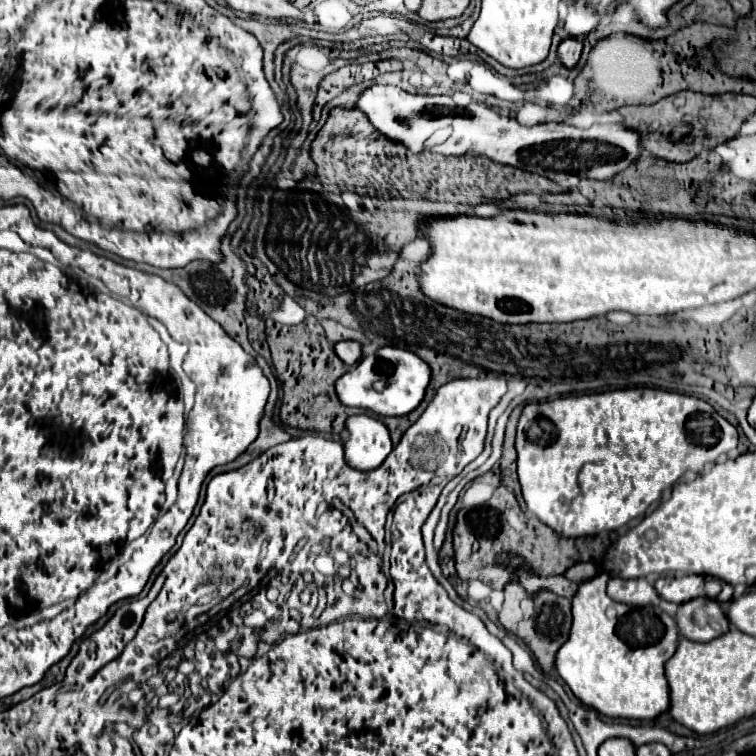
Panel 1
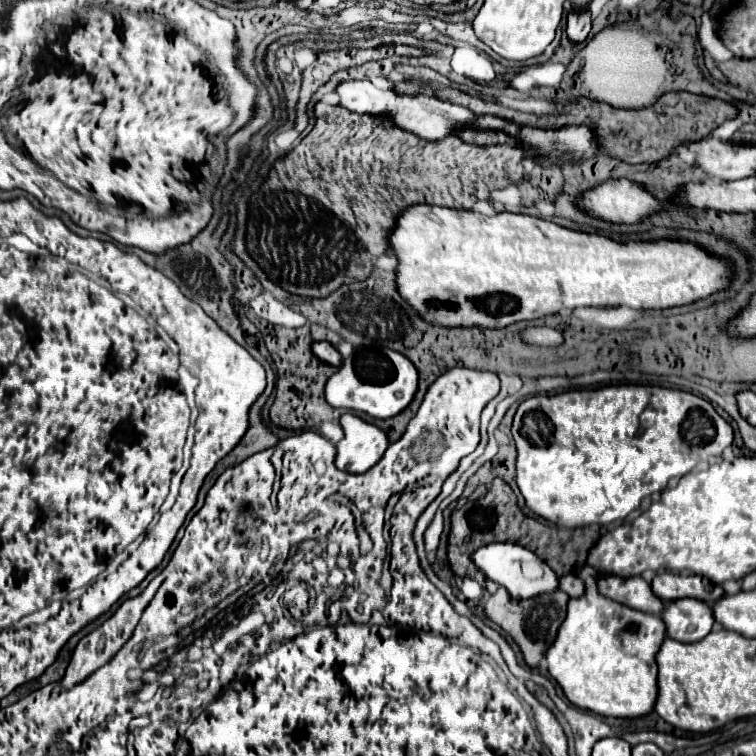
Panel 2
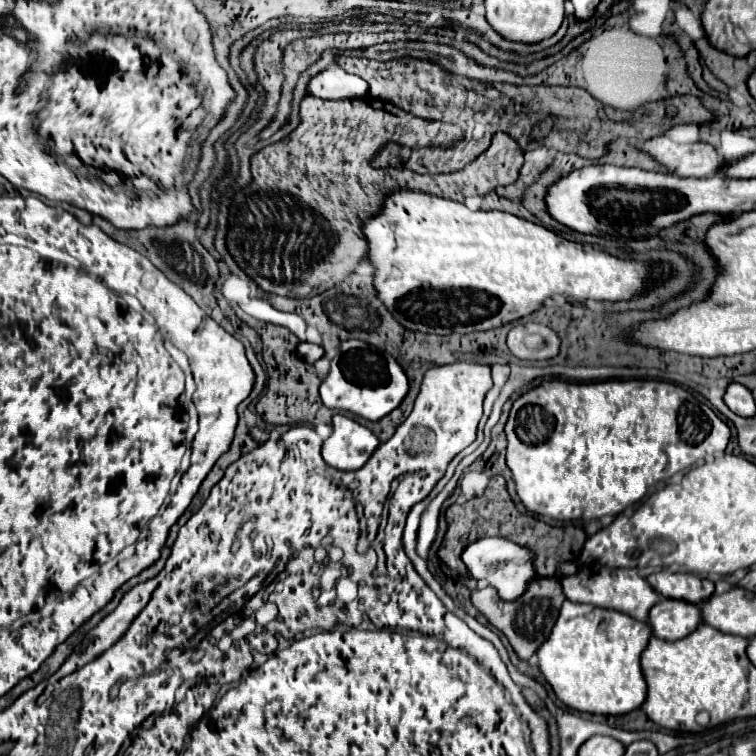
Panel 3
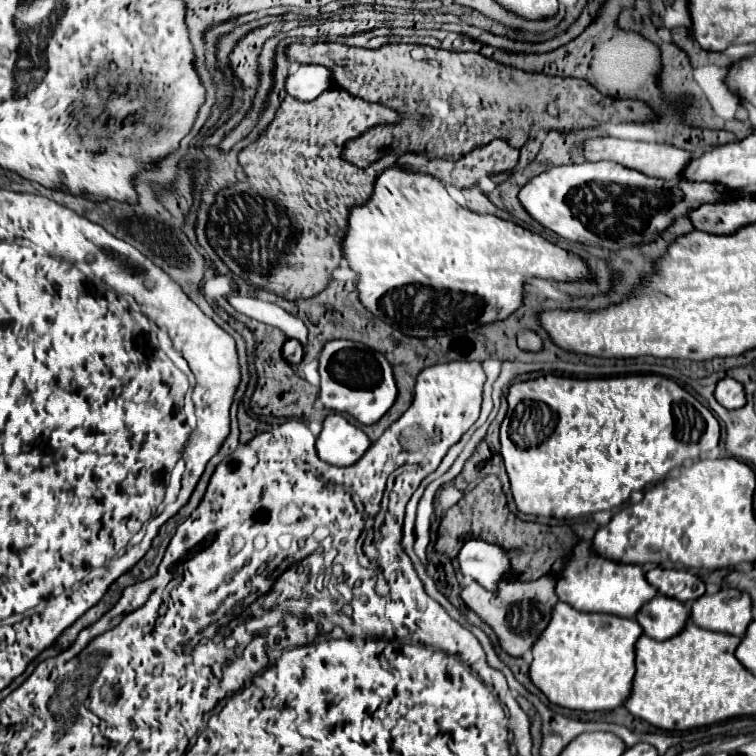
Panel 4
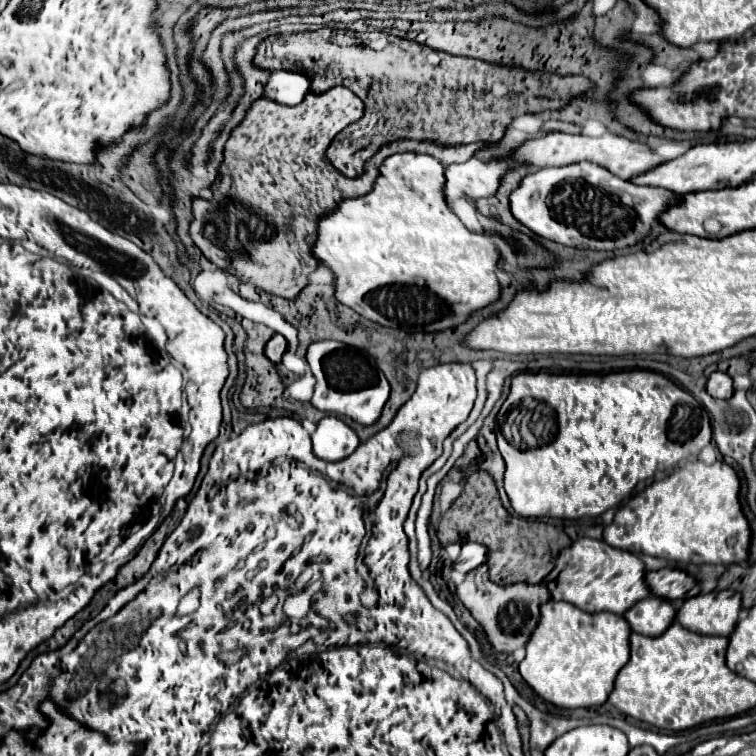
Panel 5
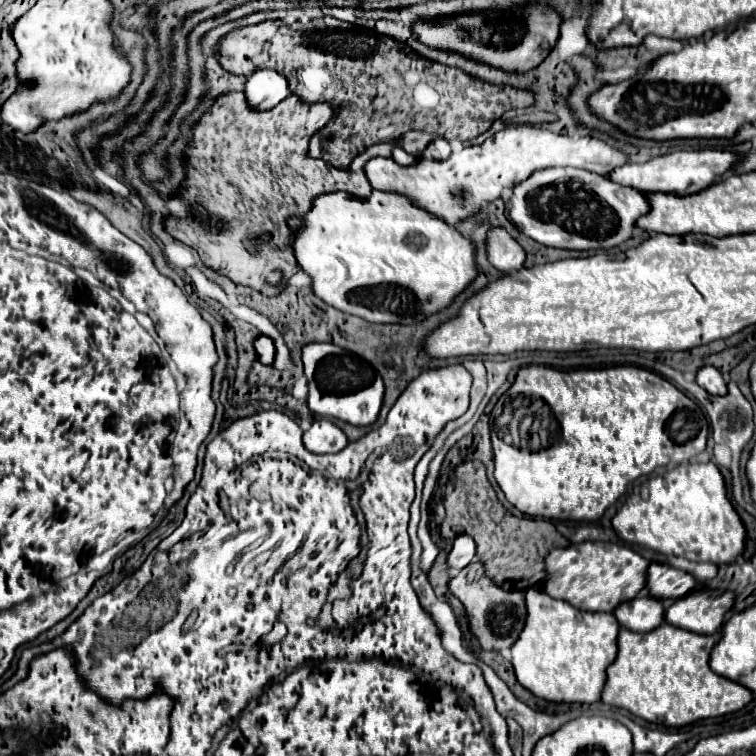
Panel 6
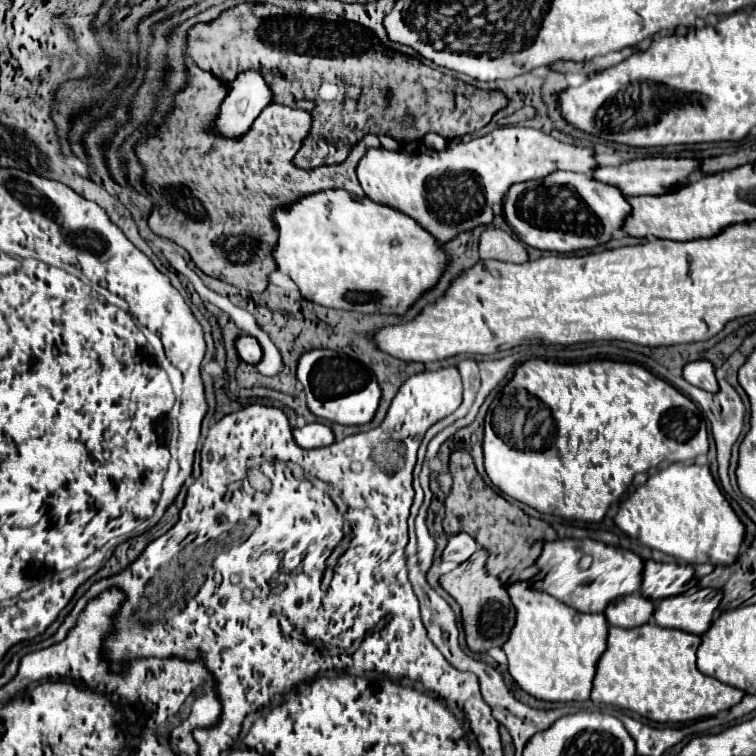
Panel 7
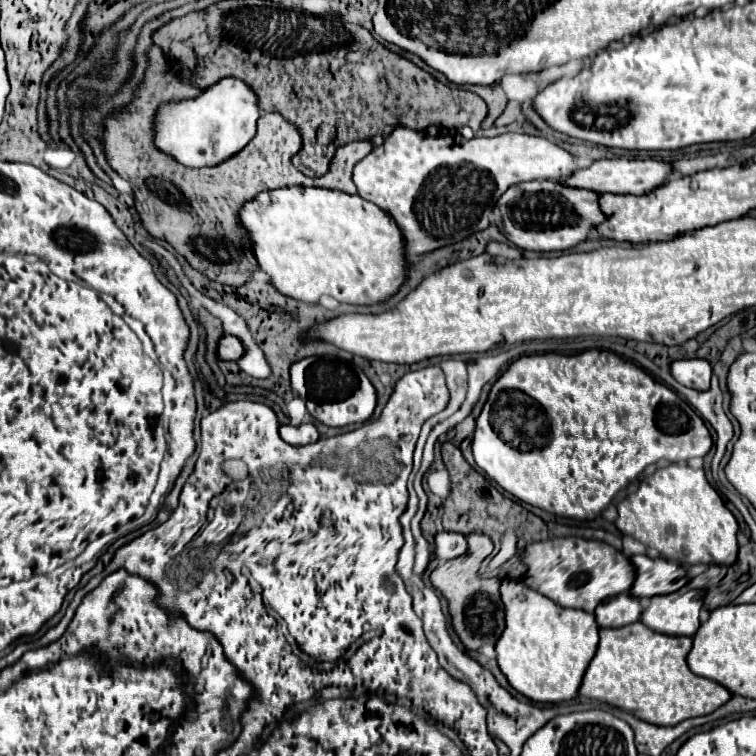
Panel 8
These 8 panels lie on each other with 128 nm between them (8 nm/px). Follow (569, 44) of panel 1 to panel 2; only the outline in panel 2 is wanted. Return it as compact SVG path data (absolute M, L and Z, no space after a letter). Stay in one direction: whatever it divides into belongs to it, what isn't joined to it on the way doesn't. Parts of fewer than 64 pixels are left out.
M582 10L582 14L568 14L566 34L570 42L574 44L584 42L588 32L590 32L590 12L588 10Z

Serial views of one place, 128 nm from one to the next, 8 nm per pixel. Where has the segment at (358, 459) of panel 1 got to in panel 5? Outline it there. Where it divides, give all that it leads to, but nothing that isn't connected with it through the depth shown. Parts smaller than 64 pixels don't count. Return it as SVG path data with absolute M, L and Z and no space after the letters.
M326 416L318 422L312 434L314 454L326 462L338 462L348 458L360 444L356 432L336 416Z

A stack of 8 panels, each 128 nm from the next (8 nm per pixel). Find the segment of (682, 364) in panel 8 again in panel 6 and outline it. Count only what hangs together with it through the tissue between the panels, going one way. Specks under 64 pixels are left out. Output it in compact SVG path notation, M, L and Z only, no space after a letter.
M704 366L704 368L700 368L700 372L698 372L698 376L696 376L696 382L698 382L698 386L702 386L706 392L716 394L716 396L724 396L724 394L728 392L722 374L720 374L714 366Z

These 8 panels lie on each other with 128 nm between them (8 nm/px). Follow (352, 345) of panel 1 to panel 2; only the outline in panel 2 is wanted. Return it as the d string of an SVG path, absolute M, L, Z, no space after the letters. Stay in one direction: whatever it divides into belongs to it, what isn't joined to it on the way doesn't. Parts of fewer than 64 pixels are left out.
M314 342L314 354L318 354L322 358L322 362L326 362L330 366L338 368L342 364L342 354L330 342Z

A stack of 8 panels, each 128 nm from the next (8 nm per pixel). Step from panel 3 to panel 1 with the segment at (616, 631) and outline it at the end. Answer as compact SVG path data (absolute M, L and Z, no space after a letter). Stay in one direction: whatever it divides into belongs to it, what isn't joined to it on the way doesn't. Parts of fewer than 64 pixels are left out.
M600 572L590 582L582 582L578 594L572 598L572 630L566 644L558 650L556 668L564 682L570 686L576 698L604 716L612 718L634 718L652 720L668 710L670 706L670 686L666 680L664 664L678 648L680 632L672 614L658 606L626 606L610 600L606 594L608 574Z

